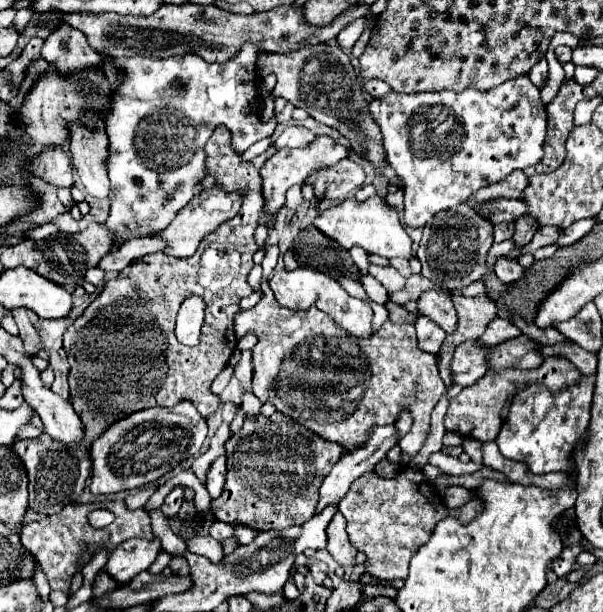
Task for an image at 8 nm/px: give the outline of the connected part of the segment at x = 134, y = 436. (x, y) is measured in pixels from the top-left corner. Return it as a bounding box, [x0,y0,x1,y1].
[90,400,208,494]

